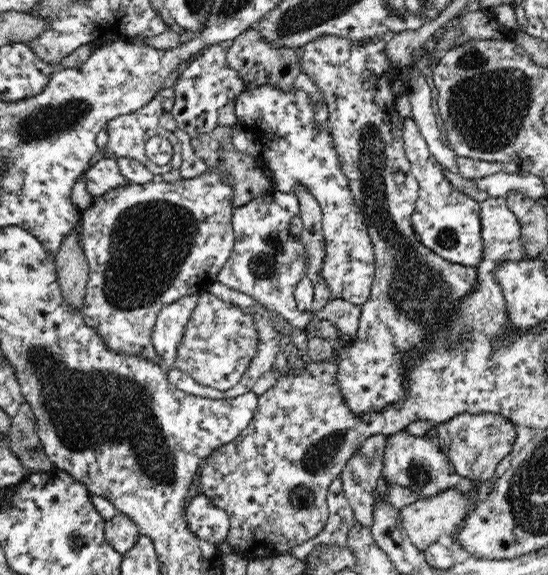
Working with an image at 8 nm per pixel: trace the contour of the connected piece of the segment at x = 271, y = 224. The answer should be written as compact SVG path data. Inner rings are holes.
M274 189L266 191L262 196L254 198L246 205L233 209L232 223L235 235L235 246L230 259L222 266L217 281L256 299L272 311L277 311L293 327L309 328L312 324L314 311L300 311L294 297L298 284L306 282L306 246L301 236L294 237L289 225L294 216L300 215L300 202L296 194L282 193Z

